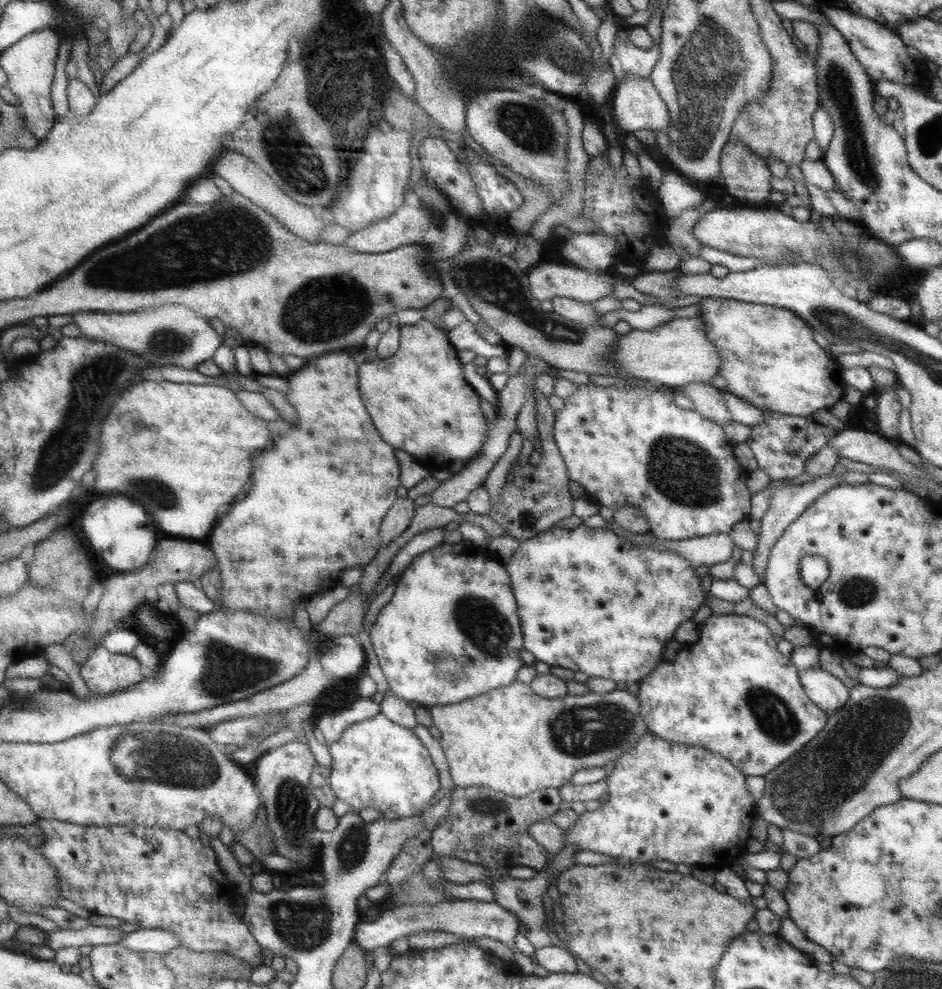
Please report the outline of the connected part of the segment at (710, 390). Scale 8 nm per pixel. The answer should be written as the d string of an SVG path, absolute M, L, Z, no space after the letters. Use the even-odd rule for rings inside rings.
M692 383L672 387L670 390L689 398L693 402L696 412L721 427L733 422L732 413L728 412L726 402L724 402L722 389L716 388L712 384Z

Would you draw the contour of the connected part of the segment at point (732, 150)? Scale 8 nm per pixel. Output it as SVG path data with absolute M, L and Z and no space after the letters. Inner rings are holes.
M729 138L721 152L721 183L742 204L773 206L768 196L773 190L769 164L745 144Z

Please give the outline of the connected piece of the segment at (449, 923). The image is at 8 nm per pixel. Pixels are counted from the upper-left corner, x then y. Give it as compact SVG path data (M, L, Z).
M454 899L452 901L442 901L435 905L412 903L384 910L374 922L362 919L357 924L354 942L365 951L372 952L380 946L391 947L391 943L398 940L398 938L428 930L444 930L459 937L466 936L466 938L488 936L488 938L499 940L513 951L516 951L515 940L519 932L520 922L519 916L508 912L496 901Z

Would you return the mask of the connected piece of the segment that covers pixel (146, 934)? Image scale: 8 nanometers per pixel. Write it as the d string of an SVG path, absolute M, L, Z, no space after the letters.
M141 928L128 933L120 943L135 951L154 951L164 955L180 945L181 940L169 930Z

